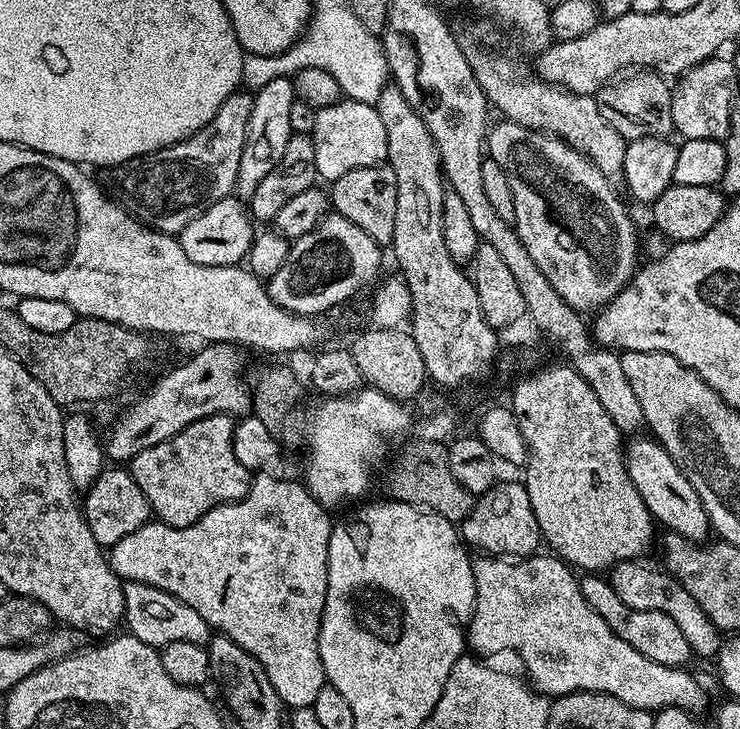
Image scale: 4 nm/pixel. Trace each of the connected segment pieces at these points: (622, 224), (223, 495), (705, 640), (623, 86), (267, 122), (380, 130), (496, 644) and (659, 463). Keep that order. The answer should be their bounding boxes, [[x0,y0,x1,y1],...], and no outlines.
[[486,122,638,306],[130,414,250,528],[610,559,722,657],[594,70,673,141],[235,76,297,201],[311,98,388,181],[466,554,704,713],[626,438,710,542]]

